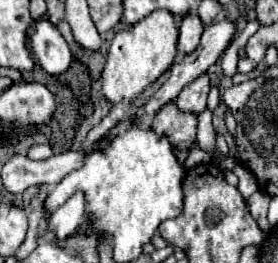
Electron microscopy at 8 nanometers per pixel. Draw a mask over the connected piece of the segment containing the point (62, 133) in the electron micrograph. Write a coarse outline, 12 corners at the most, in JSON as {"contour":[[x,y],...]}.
{"contour":[[33,67],[33,81],[49,87],[55,113],[49,143],[55,153],[71,149],[77,101],[57,77]]}

